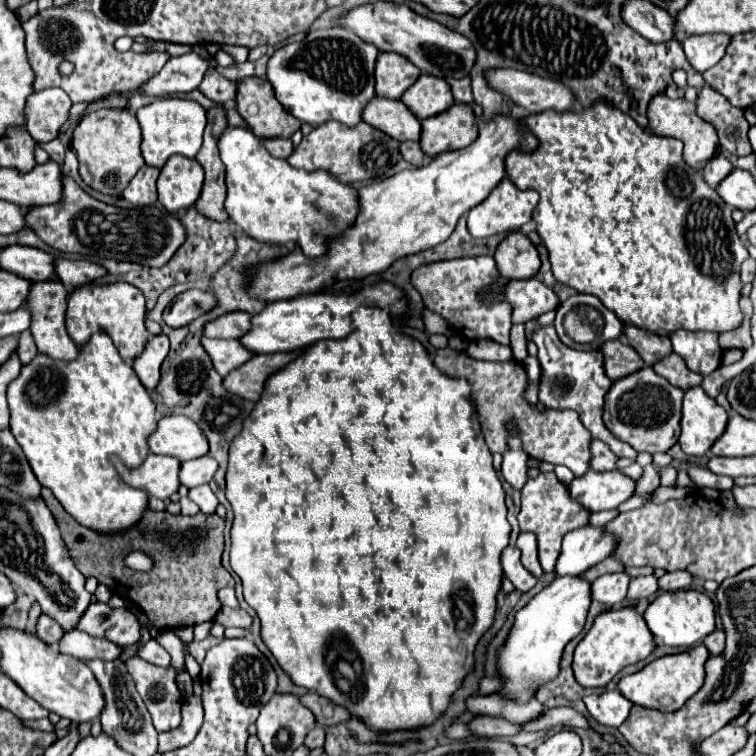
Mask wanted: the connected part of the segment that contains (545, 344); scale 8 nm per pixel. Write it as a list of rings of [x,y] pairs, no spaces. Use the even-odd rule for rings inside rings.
[[[544,326],[538,332],[534,332],[532,336],[534,344],[538,346],[538,362],[542,368],[540,374],[540,384],[538,384],[538,398],[540,404],[544,408],[554,408],[554,410],[574,410],[580,418],[580,422],[590,430],[592,438],[604,440],[610,450],[616,456],[624,456],[624,458],[635,459],[637,452],[628,444],[618,440],[602,422],[602,412],[604,412],[604,396],[608,392],[608,388],[612,386],[612,382],[606,378],[604,374],[604,366],[602,366],[602,354],[598,350],[590,350],[590,352],[578,352],[572,350],[568,346],[564,346],[558,336],[554,326]]]

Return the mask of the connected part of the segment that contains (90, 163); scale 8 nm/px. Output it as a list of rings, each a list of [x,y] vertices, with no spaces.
[[[102,108],[88,112],[72,130],[72,150],[80,162],[80,178],[96,192],[122,196],[128,182],[144,166],[140,152],[140,124],[126,108]]]

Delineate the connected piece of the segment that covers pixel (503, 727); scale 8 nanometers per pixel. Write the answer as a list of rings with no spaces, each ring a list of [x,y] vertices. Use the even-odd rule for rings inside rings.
[[[478,716],[470,722],[470,730],[476,736],[484,736],[484,734],[512,736],[512,734],[518,734],[522,730],[522,724],[514,724],[514,722],[508,722],[504,718],[496,718],[496,716]]]

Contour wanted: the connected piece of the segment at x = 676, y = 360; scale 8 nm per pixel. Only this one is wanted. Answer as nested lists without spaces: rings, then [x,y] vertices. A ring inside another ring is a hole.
[[[668,354],[668,358],[662,358],[660,362],[656,362],[654,372],[664,376],[672,386],[680,388],[680,390],[688,390],[692,386],[700,386],[702,376],[698,372],[692,372],[686,368],[684,360],[678,354]]]

